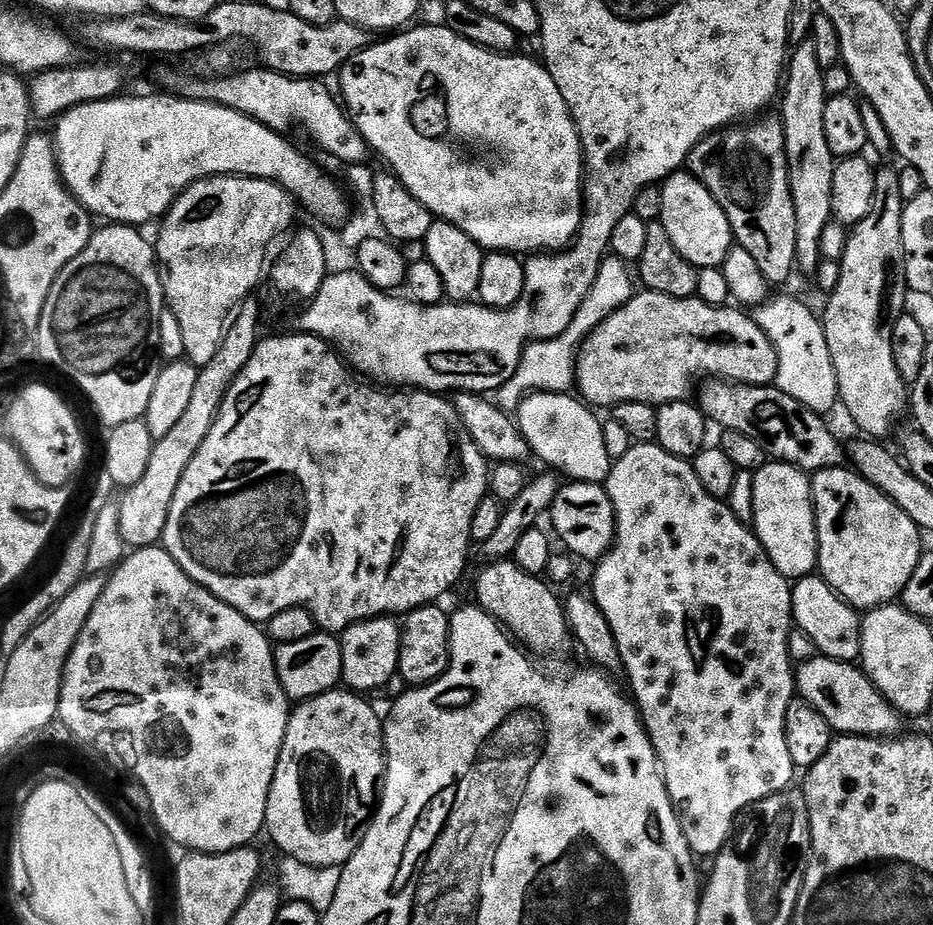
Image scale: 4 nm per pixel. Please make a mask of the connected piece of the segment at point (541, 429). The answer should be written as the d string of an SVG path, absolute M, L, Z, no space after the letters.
M533 392L525 396L518 404L520 432L534 456L545 460L552 467L549 469L568 475L567 479L572 482L603 485L614 463L603 441L603 423L596 421L596 412L587 403L573 396L559 392Z

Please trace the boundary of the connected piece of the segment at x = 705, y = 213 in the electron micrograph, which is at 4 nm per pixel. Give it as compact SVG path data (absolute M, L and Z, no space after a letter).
M681 170L668 177L662 184L662 214L659 223L666 226L670 242L698 270L720 268L734 246L732 227L718 202L706 190L703 181Z

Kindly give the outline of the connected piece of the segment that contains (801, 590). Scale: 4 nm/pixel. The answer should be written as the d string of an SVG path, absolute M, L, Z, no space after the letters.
M813 574L795 581L792 590L792 618L795 627L799 631L801 628L816 643L815 651L819 655L845 662L860 660L861 617L857 609L851 604L845 604L819 575Z

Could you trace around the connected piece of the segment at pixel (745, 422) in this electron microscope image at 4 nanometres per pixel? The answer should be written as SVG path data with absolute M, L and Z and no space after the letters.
M719 378L705 384L708 385L700 392L698 407L713 425L721 424L721 429L754 438L765 457L773 461L794 464L799 469L804 464L816 464L816 452L812 452L812 440L808 440L808 420L818 419L821 413L812 412L775 386L733 384Z

